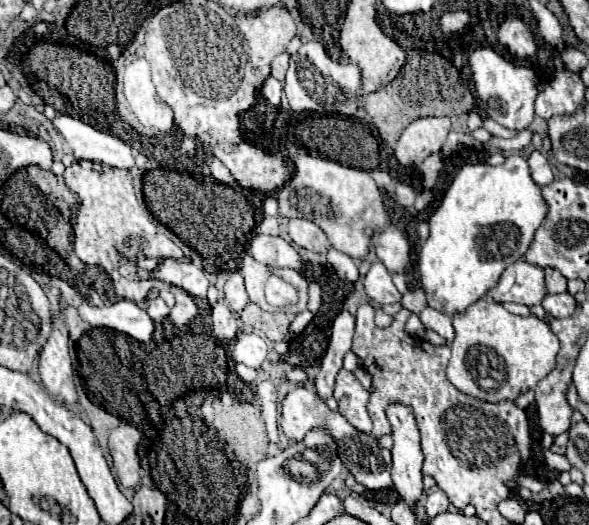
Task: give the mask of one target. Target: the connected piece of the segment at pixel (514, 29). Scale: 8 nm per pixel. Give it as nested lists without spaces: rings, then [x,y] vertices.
[[[508,16],[494,32],[496,42],[506,48],[514,58],[526,60],[536,56],[536,42],[534,32],[528,22],[524,22],[520,16]]]

